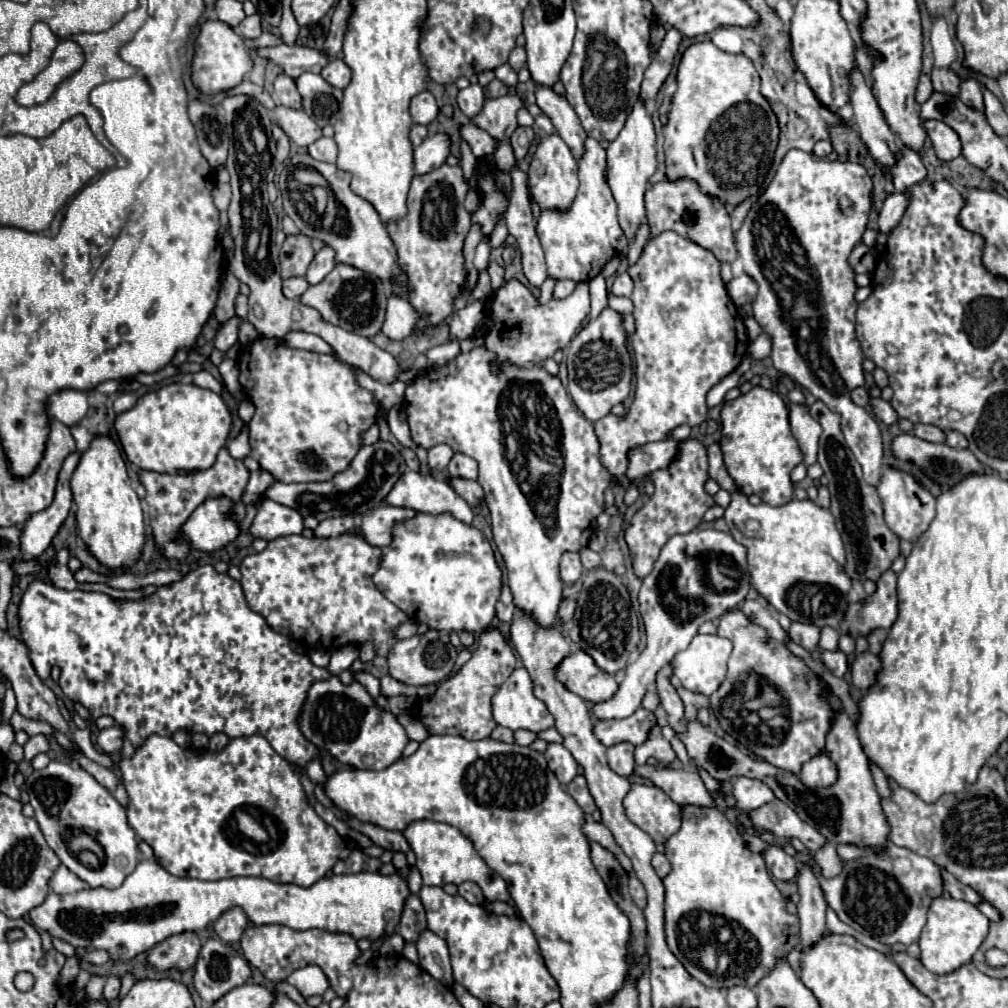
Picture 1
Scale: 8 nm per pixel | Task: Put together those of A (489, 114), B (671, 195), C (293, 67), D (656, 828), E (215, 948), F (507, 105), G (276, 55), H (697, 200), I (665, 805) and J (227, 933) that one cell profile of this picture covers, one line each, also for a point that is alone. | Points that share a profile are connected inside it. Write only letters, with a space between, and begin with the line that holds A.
A F
B H
C G
D I
E
J

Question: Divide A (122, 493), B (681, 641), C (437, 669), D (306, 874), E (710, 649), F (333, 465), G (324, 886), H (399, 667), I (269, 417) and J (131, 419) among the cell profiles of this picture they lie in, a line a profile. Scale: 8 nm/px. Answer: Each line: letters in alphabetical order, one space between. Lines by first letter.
A
B
C H
D
E
F I
G
J

